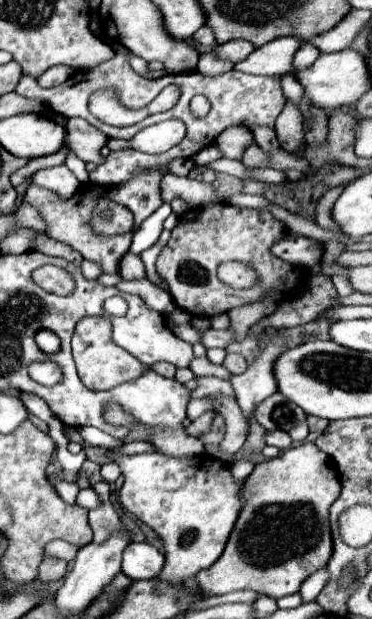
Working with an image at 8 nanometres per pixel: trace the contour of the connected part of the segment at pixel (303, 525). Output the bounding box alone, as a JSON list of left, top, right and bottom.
[196,443,340,599]

